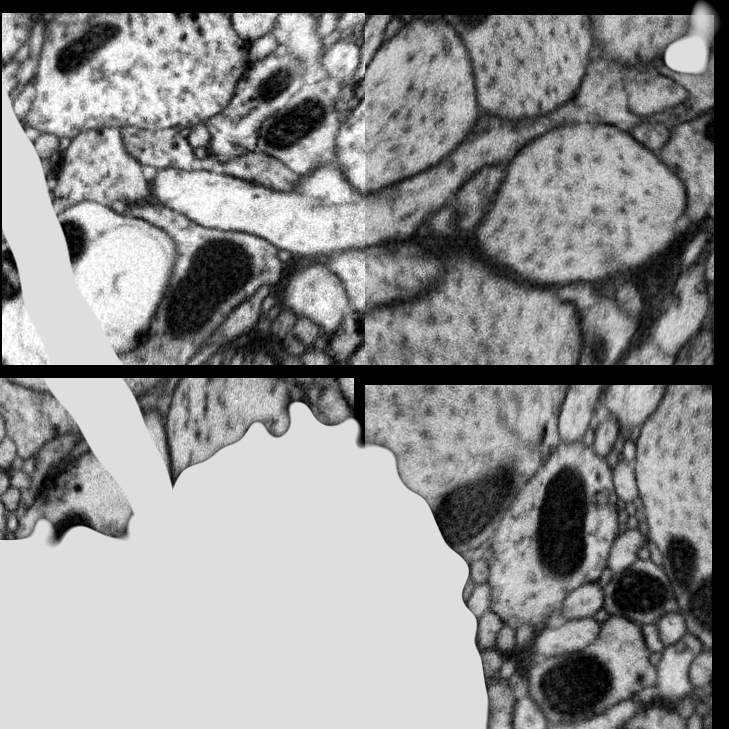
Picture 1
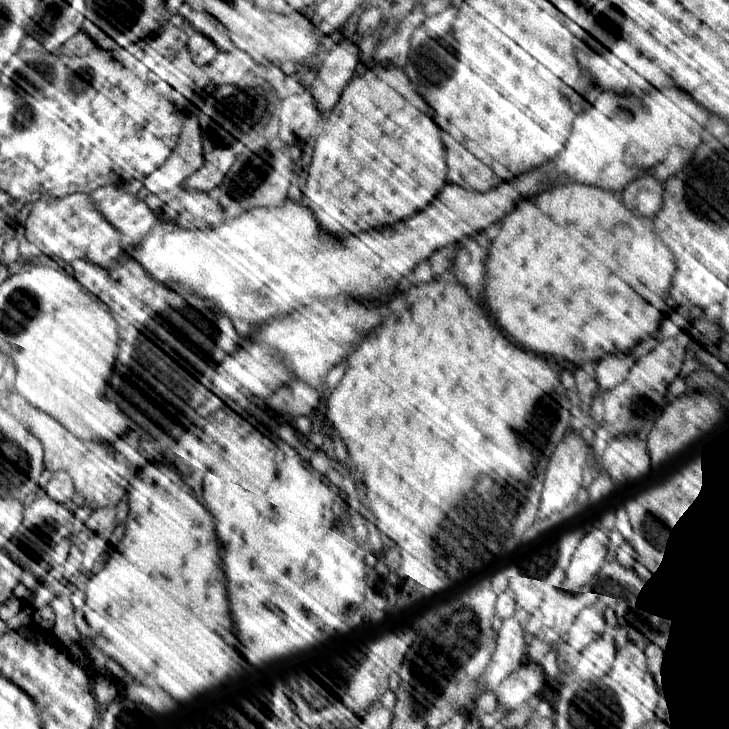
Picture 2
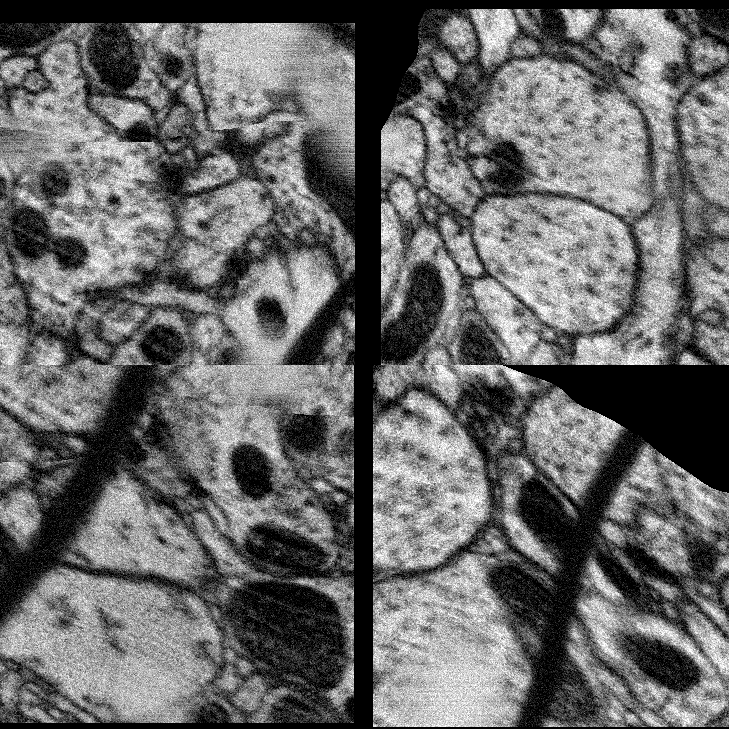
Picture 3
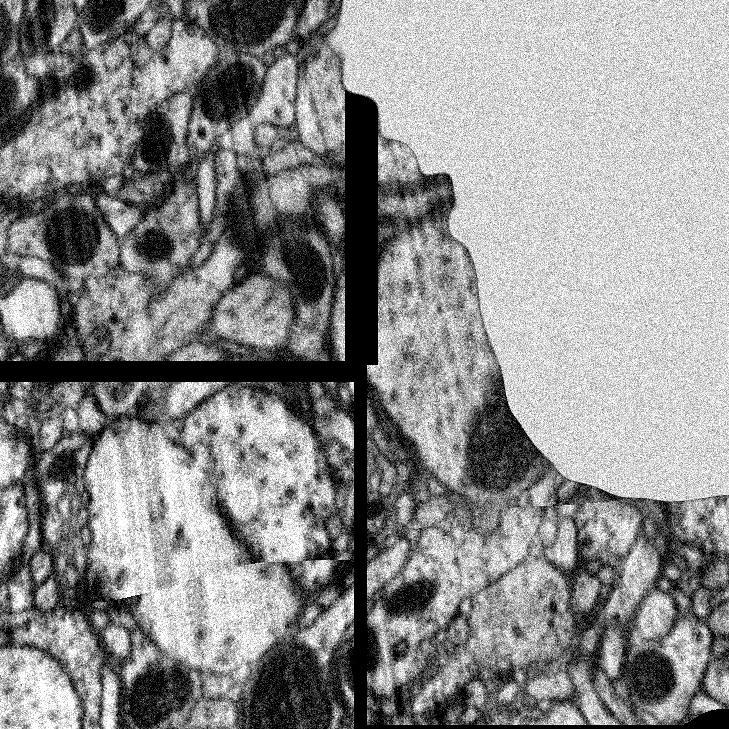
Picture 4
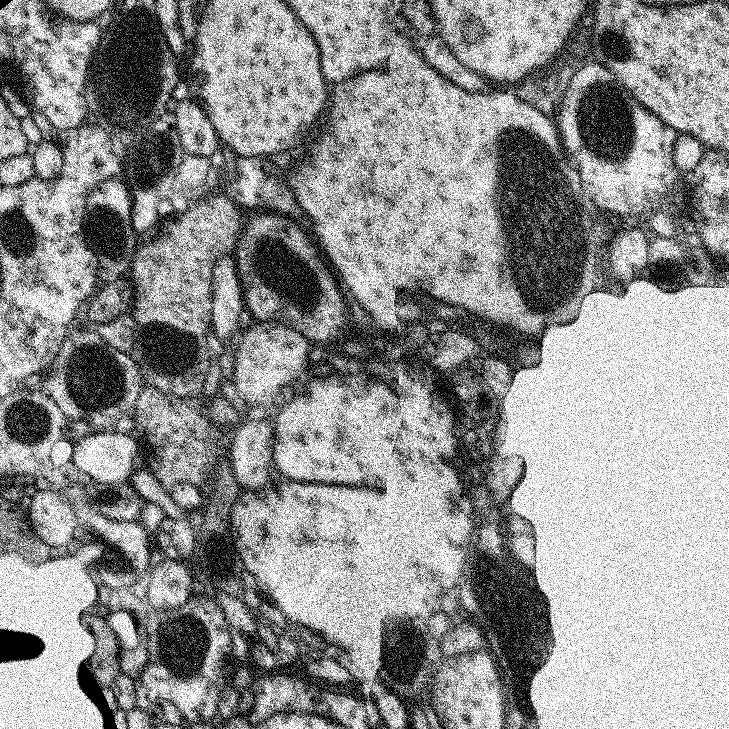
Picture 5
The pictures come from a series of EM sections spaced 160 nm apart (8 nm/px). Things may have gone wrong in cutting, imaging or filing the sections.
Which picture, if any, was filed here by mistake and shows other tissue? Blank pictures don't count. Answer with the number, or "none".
none

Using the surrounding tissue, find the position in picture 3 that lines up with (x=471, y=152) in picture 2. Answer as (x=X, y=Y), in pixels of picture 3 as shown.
(x=612, y=189)

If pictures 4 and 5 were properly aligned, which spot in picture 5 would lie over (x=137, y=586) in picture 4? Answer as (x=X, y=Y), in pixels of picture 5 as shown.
(x=343, y=609)

